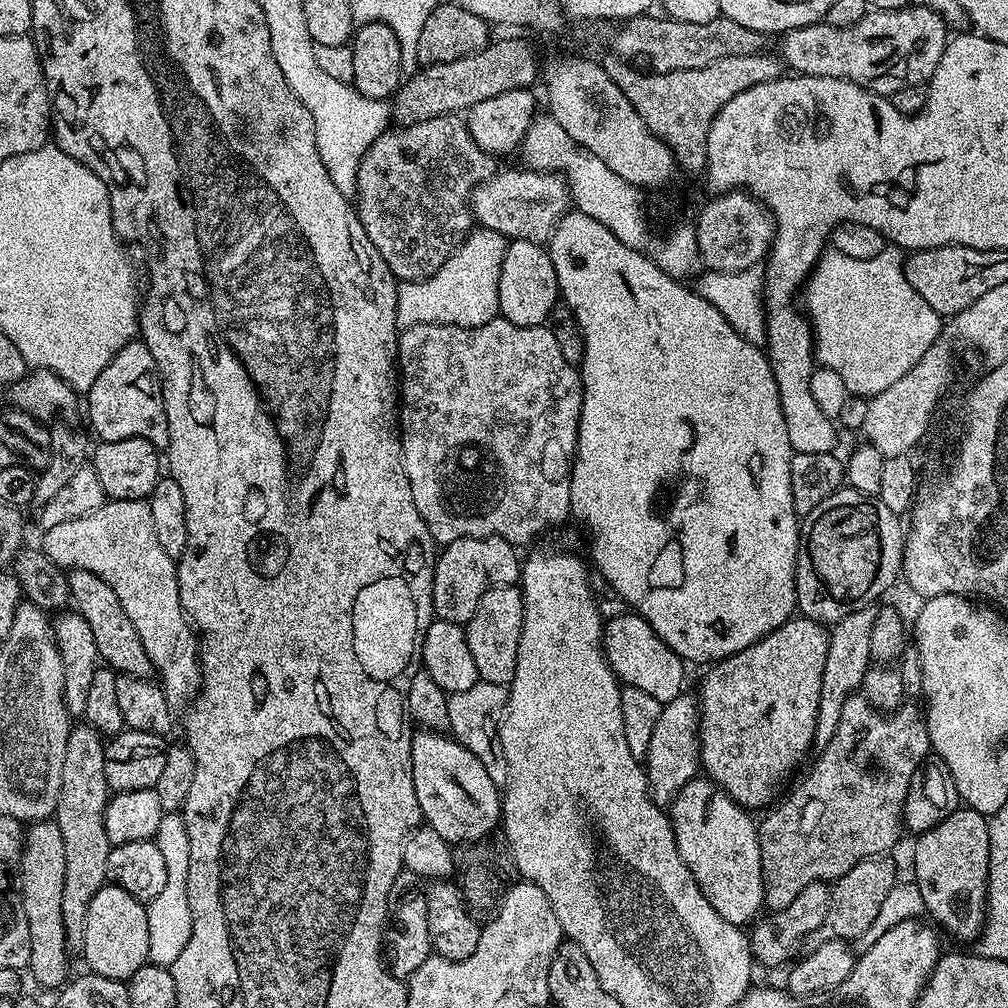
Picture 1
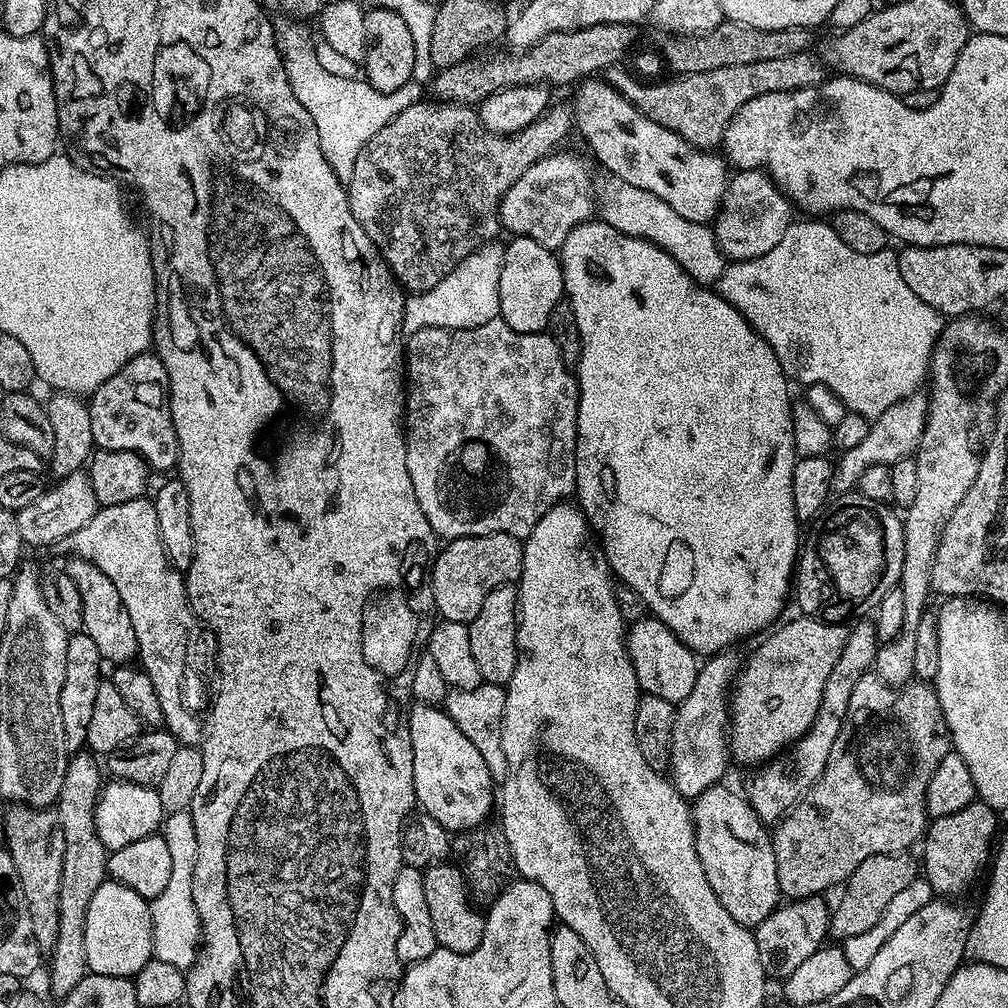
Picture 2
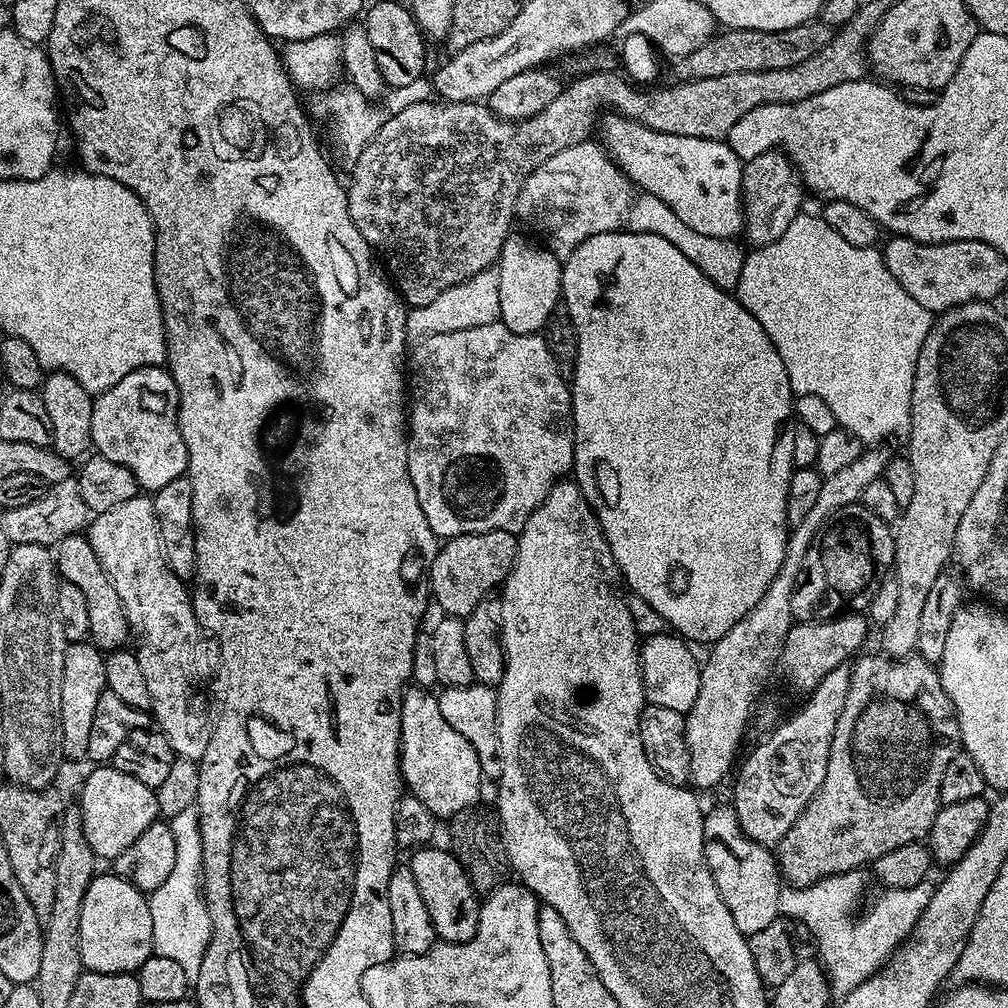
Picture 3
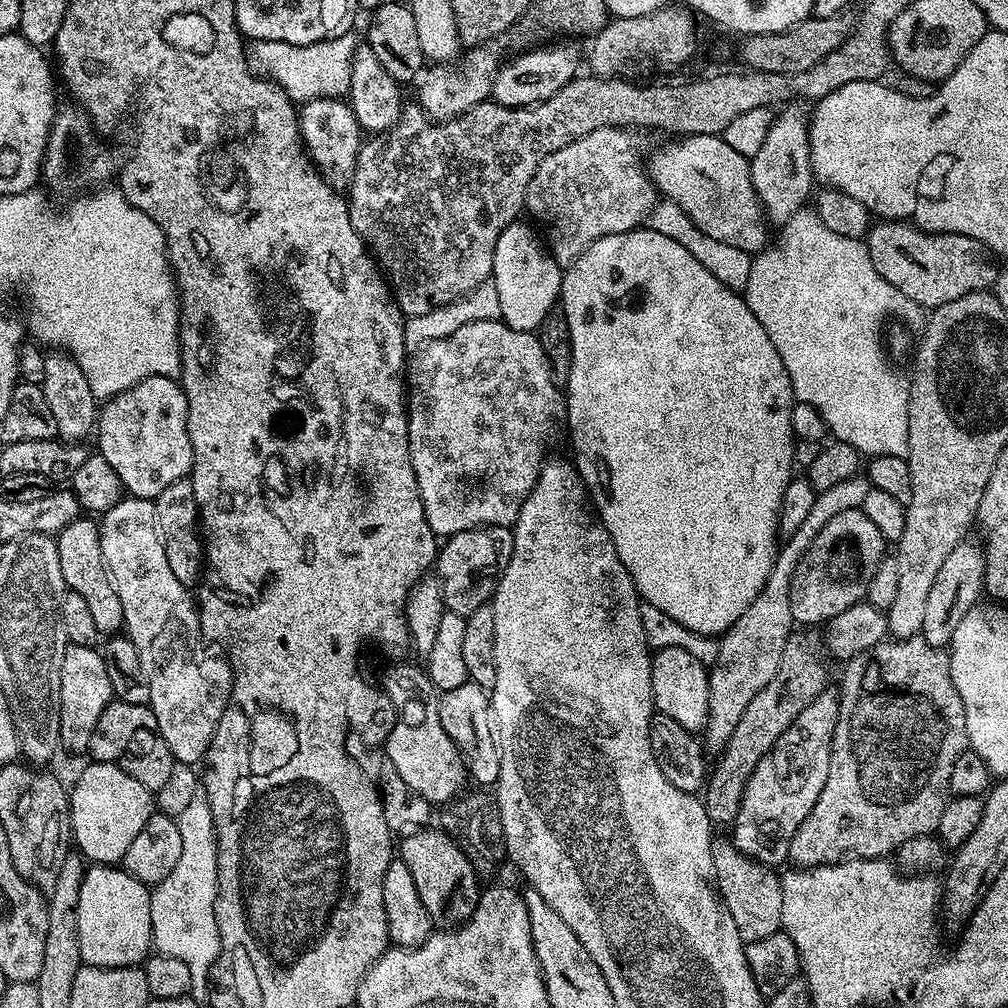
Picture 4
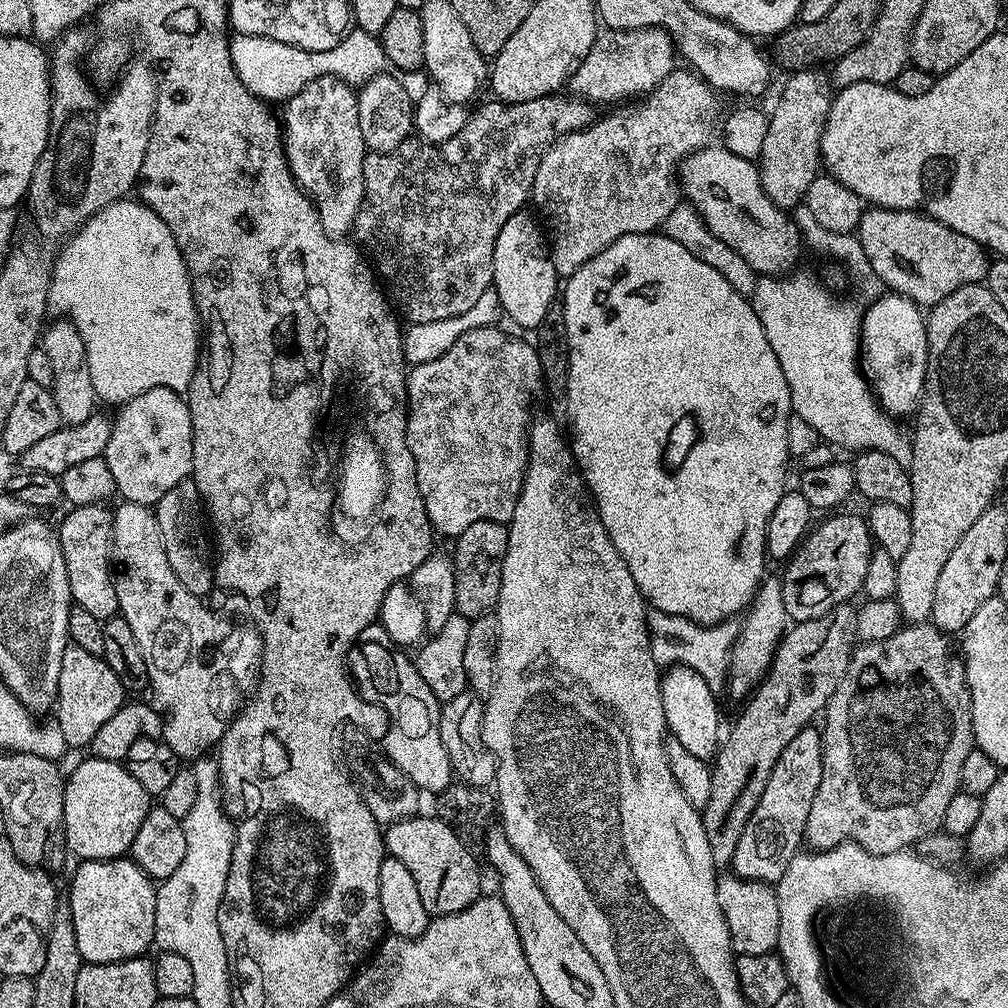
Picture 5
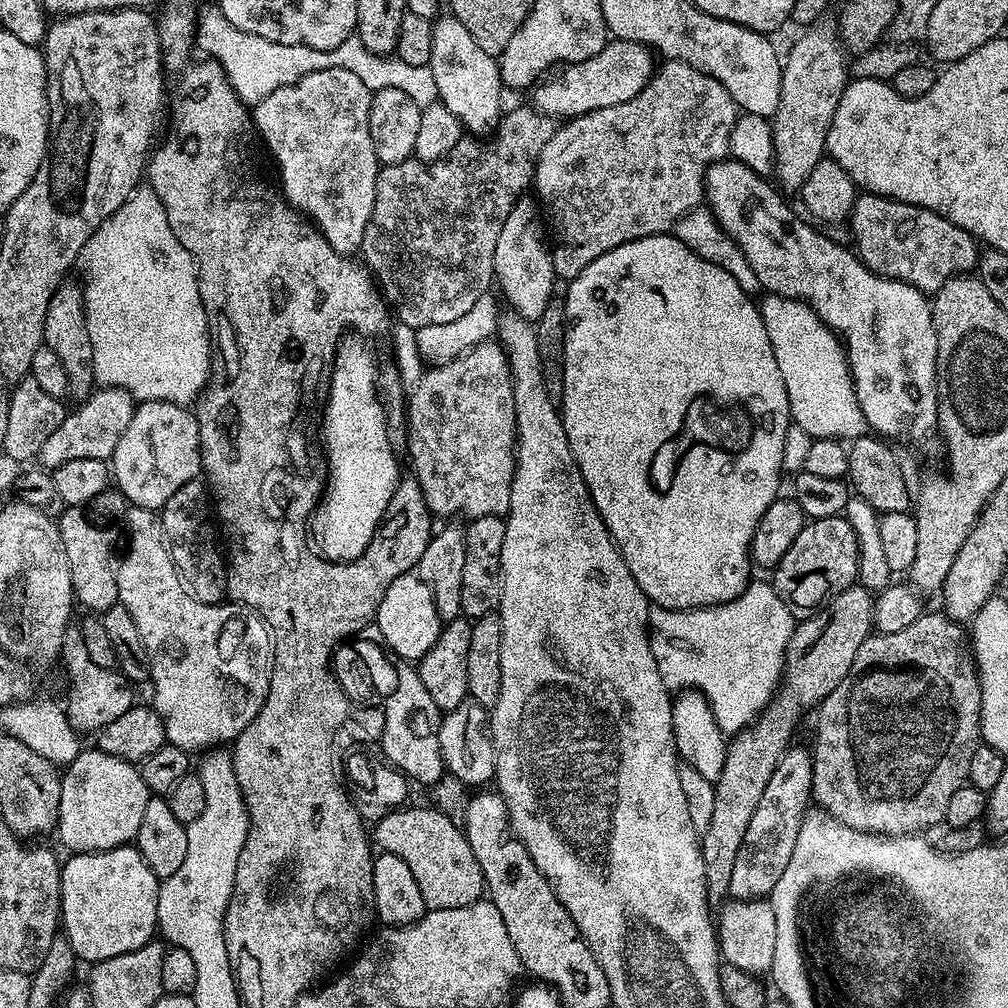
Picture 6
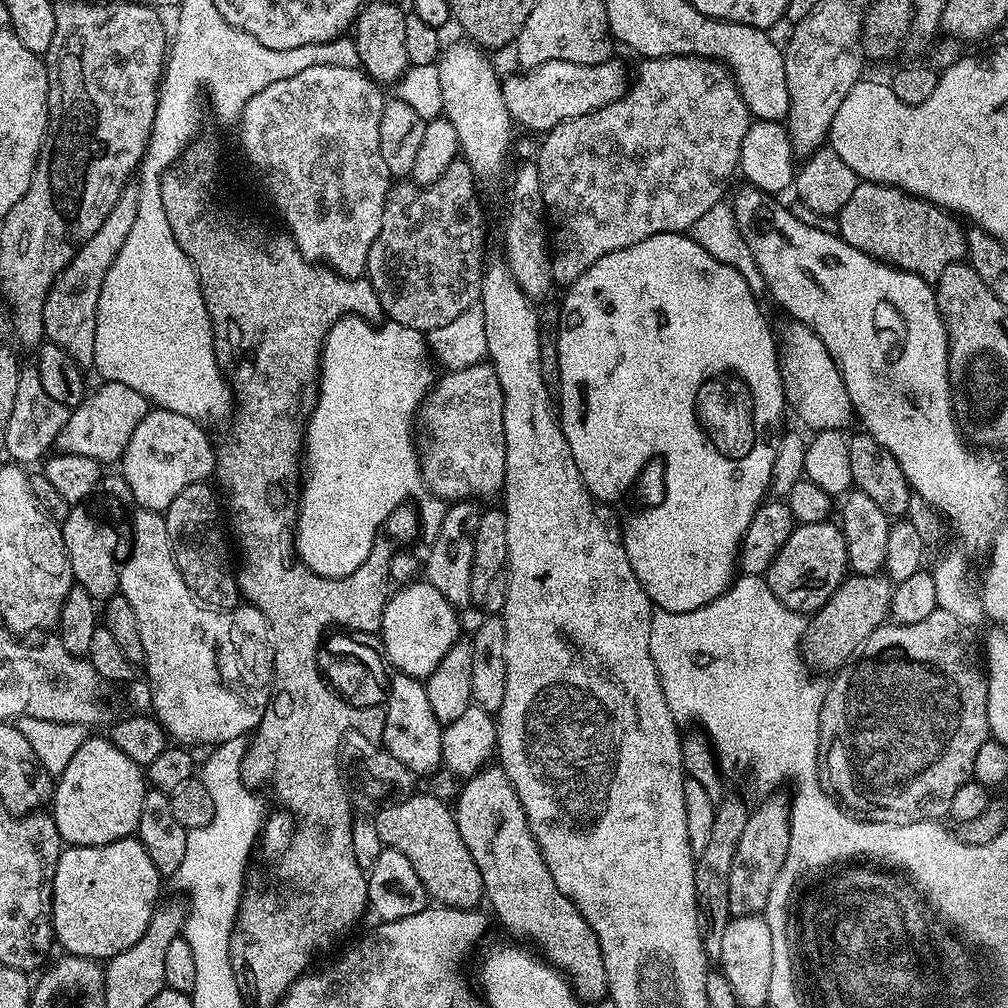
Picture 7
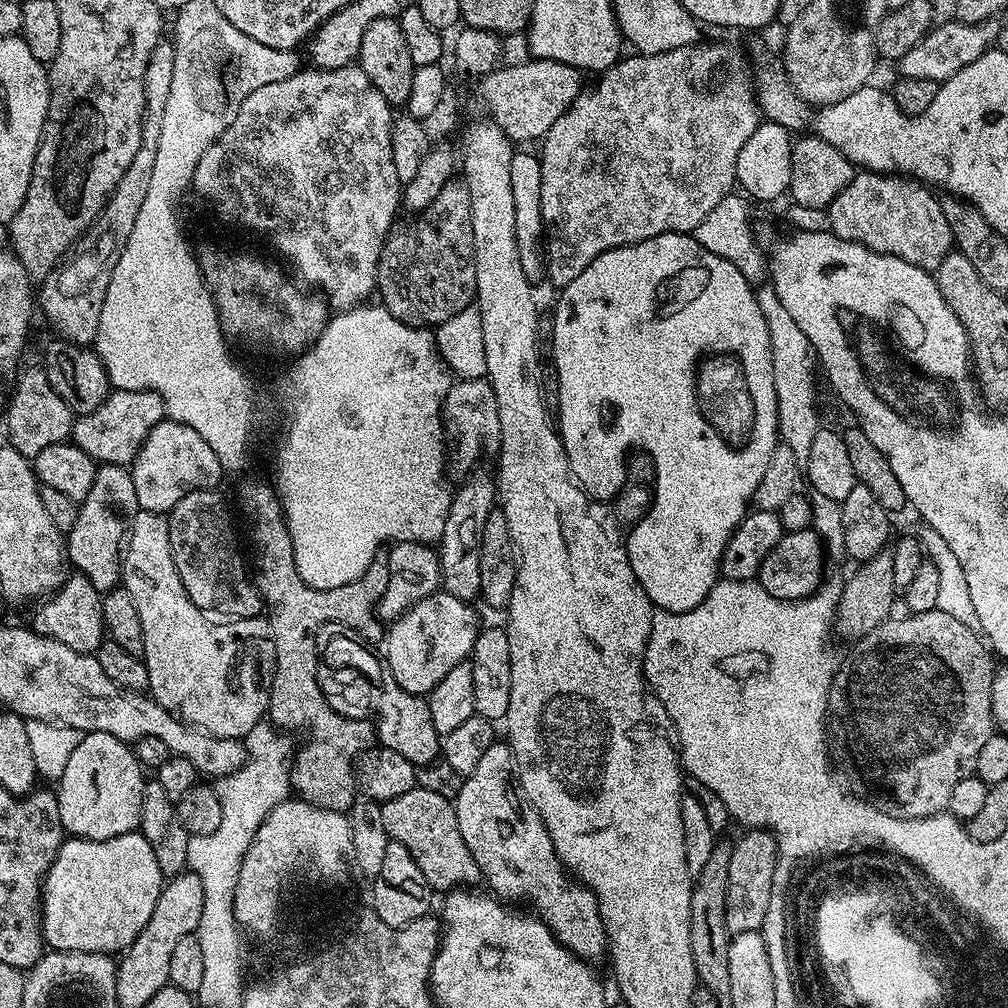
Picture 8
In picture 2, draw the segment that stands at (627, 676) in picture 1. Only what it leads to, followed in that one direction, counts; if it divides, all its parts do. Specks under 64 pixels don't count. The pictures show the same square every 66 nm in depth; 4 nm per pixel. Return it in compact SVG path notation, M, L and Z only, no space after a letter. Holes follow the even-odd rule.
M653 616L633 621L627 629L625 644L645 695L679 704L690 694L699 670L697 657L664 623Z

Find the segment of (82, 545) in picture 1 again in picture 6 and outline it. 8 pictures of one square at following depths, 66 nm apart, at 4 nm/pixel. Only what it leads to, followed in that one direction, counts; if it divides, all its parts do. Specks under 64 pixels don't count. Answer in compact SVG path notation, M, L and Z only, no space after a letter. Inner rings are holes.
M129 507L126 512L126 532L127 528L128 553L116 568L120 595L118 603L130 610L134 623L138 625L138 634L142 634L142 646L148 655L152 684L151 703L164 723L167 743L178 746L186 753L195 754L235 741L236 736L242 734L242 730L246 730L254 718L258 718L268 697L274 640L267 624L243 606L228 609L228 606L203 604L186 591L170 558L166 530L162 530L159 511Z

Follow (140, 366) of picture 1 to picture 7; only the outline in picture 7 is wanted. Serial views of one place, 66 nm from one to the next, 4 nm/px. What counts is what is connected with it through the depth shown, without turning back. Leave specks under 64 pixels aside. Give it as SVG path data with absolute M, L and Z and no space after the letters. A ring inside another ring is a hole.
M159 406L142 418L118 464L126 486L130 486L133 501L140 508L164 512L186 486L205 483L215 473L216 448L208 441L204 427L194 416Z

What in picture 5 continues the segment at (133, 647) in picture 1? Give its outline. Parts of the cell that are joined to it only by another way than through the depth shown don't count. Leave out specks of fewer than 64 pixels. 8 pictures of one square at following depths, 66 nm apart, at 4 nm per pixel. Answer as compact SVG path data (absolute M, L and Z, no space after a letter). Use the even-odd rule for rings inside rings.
M104 504L73 507L72 513L58 524L60 549L66 558L66 578L70 582L72 603L77 608L94 614L94 618L106 621L120 611L114 568L110 563L112 551L113 509Z

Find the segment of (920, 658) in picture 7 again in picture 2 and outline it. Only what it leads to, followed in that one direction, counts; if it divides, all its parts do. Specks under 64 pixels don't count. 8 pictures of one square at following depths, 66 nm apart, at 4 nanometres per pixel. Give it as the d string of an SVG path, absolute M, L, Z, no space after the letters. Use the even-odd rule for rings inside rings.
M869 670L862 678L858 678L858 686L850 694L850 710L846 710L846 718L842 722L842 730L838 730L838 738L834 738L834 750L830 750L830 758L826 762L826 770L818 782L803 798L796 803L792 811L775 825L771 833L772 845L774 846L774 862L778 866L778 886L781 897L789 901L801 900L805 896L819 896L826 893L827 888L843 885L848 877L866 862L866 858L877 856L878 854L890 854L891 852L908 852L911 844L923 837L929 823L928 814L928 787L930 778L934 770L940 765L945 756L950 752L950 737L948 727L942 714L942 706L936 697L936 689L928 682L909 682L903 686L896 687L885 684L881 676L877 676L875 671Z

